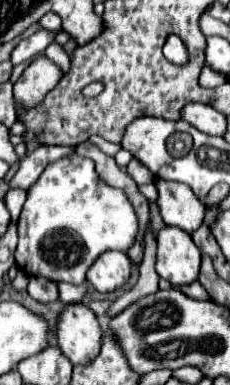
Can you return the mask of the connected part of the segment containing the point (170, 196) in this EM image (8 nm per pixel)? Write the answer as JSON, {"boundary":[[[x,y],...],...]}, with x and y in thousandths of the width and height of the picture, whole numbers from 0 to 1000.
{"boundary":[[[678,468],[687,483],[687,540],[704,556],[704,571],[730,587],[791,592],[800,603],[843,603],[887,577],[887,530],[870,514],[809,488],[809,478],[757,478],[722,468]]]}

